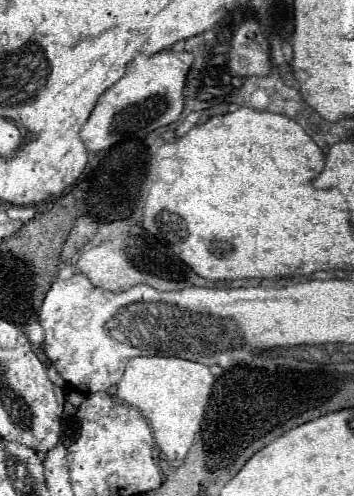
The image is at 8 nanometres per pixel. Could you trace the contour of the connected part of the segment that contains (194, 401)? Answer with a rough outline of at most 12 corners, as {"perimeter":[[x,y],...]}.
{"perimeter":[[134,357],[116,397],[144,411],[167,460],[200,431],[214,377],[178,357]]}

